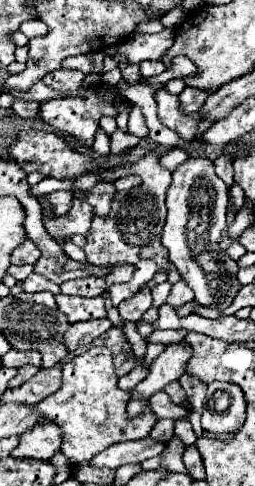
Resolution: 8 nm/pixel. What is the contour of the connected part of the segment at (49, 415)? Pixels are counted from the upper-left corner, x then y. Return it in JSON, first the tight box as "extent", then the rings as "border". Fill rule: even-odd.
{"extent":[34,347,156,463],"border":[[[90,347],[86,353],[70,359],[62,367],[62,387],[34,405],[38,415],[46,421],[54,421],[62,429],[62,451],[70,463],[90,461],[94,453],[128,439],[142,439],[150,433],[156,417],[150,407],[146,413],[126,419],[126,403],[130,401],[128,391],[116,387],[118,377],[112,371],[112,351],[108,347]]]}

